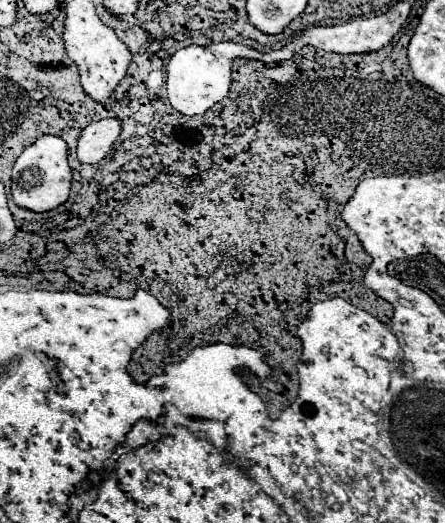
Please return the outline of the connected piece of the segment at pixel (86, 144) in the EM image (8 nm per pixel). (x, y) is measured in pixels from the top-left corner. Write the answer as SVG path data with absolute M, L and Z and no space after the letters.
M100 119L96 123L90 123L82 129L76 155L82 163L100 163L110 151L114 141L118 139L122 131L122 121L112 119Z

